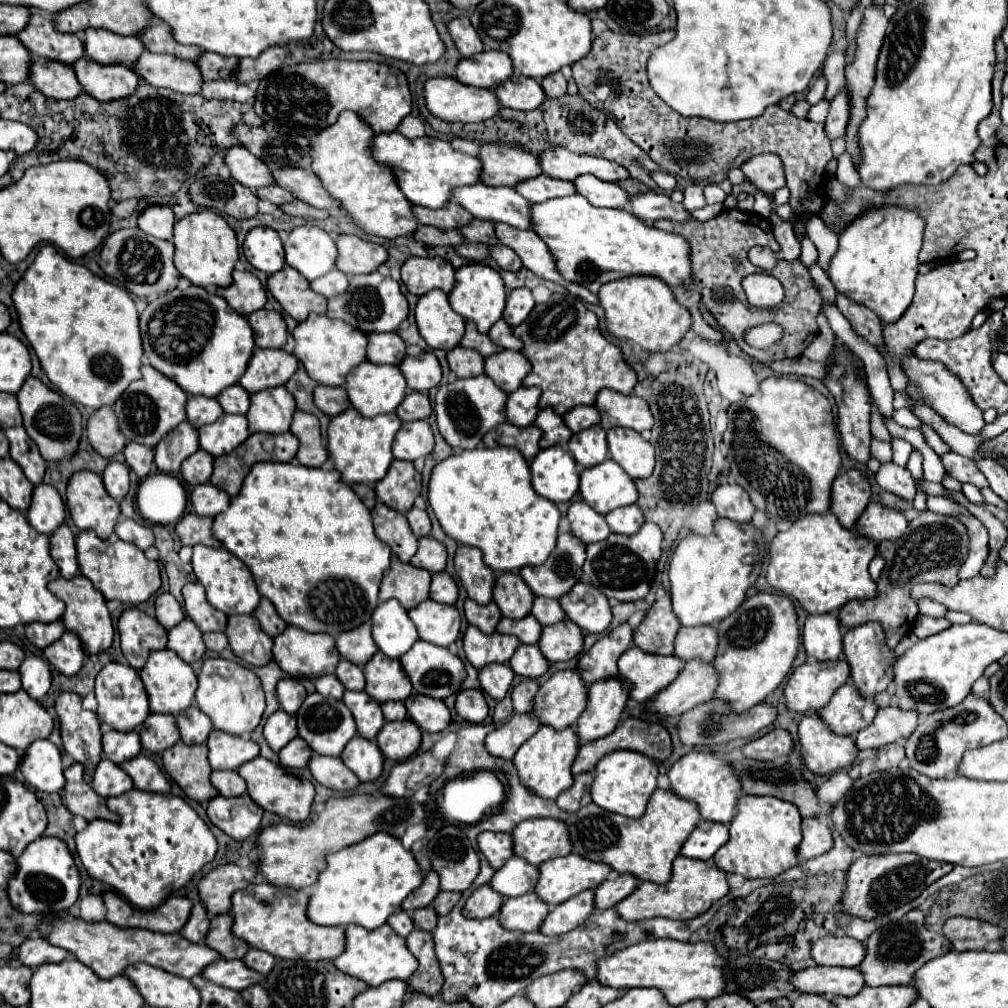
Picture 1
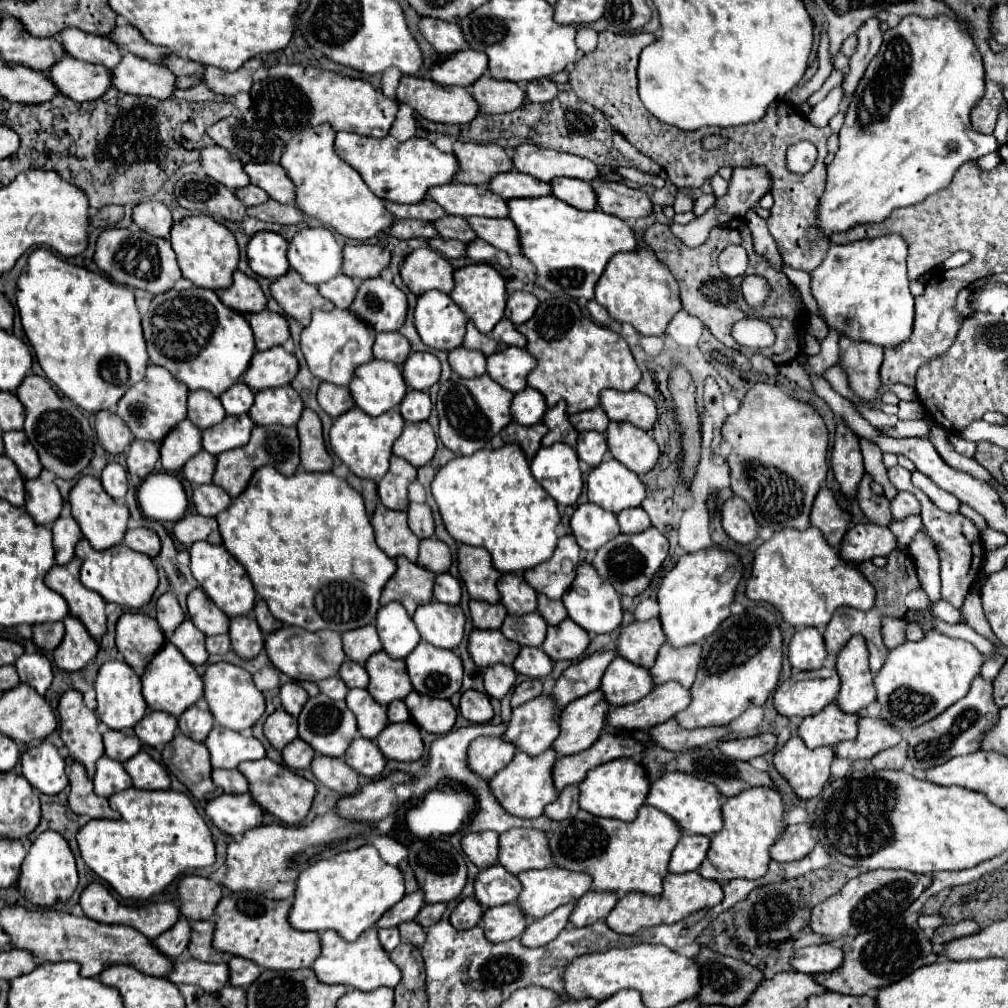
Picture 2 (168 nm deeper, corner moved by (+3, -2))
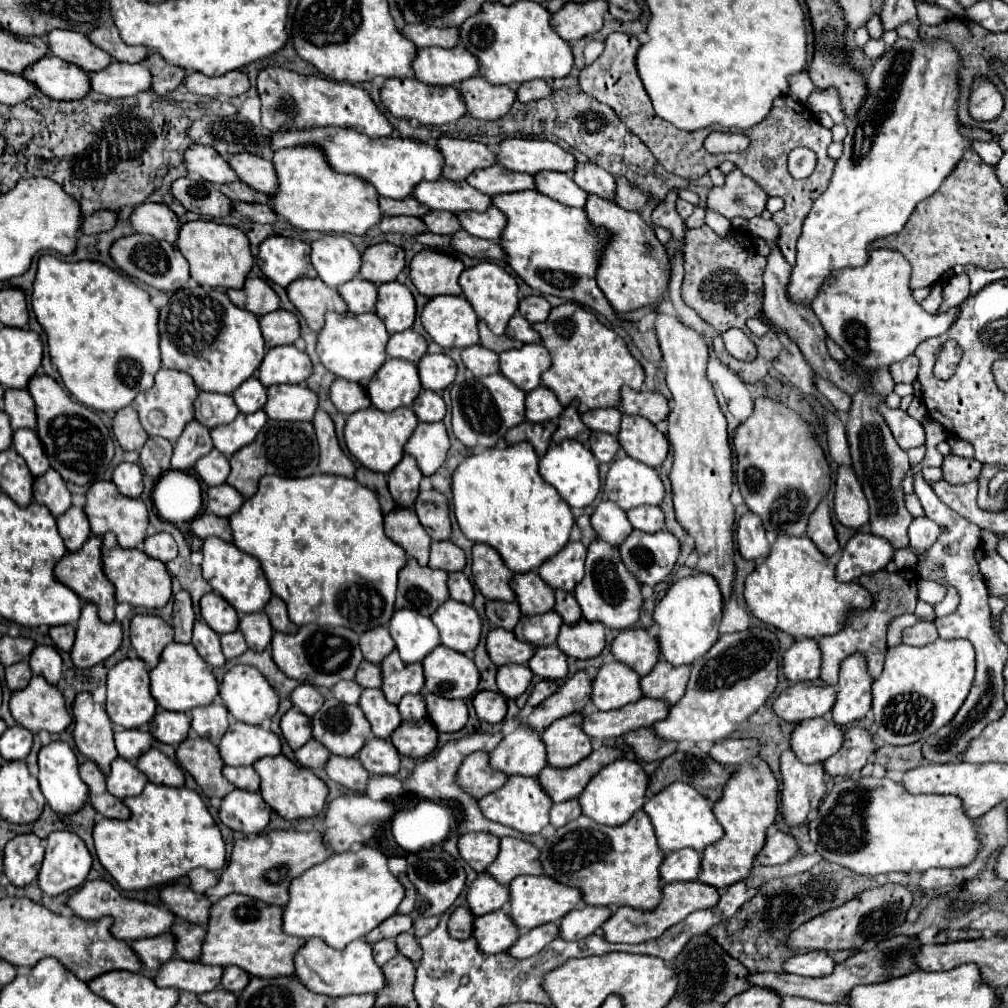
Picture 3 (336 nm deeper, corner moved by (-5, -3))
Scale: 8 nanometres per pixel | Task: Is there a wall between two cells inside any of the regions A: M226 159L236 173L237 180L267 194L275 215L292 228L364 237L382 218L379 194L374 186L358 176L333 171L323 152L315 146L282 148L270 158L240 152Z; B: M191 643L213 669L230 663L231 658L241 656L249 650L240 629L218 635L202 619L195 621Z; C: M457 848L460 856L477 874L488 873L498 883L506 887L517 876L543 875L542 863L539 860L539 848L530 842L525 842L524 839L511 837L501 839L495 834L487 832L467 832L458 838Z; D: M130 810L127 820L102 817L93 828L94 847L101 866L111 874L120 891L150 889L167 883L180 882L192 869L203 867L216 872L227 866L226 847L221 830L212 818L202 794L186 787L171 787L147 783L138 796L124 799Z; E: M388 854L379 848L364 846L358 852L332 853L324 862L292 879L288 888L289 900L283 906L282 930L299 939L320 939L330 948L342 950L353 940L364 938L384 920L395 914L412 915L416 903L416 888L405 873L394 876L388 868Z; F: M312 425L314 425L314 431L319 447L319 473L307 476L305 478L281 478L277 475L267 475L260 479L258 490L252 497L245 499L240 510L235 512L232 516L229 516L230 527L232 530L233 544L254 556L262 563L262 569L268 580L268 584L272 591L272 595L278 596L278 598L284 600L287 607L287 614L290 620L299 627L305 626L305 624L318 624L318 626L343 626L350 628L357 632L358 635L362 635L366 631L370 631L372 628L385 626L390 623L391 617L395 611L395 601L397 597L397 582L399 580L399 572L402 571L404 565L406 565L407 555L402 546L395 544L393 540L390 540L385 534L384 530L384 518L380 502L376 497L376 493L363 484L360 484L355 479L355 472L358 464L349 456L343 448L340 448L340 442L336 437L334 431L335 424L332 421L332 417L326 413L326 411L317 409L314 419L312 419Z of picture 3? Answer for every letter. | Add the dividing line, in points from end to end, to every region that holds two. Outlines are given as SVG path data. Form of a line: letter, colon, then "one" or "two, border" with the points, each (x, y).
A: two, border (270, 158), (276, 178), (276, 186), (268, 196)
B: two, border (220, 635), (220, 647), (223, 656), (228, 662)
C: two, border (500, 838), (498, 853), (485, 868), (485, 872)
D: one
E: two, border (398, 877), (397, 879), (404, 889), (404, 895), (397, 906), (396, 912)
F: two, border (320, 472), (337, 475), (354, 478)

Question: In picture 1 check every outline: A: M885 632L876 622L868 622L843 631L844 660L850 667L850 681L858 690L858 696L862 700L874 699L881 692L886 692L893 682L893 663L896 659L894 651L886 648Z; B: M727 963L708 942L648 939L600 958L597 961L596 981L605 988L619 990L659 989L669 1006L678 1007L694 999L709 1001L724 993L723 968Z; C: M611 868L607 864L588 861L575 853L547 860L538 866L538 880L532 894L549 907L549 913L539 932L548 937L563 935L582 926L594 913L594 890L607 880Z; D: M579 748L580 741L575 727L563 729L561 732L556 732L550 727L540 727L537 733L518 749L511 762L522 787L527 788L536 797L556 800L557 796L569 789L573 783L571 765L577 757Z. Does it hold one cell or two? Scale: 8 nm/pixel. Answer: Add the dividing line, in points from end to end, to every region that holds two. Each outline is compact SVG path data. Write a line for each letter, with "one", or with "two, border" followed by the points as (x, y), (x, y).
A: one
B: one
C: two, border (593, 890), (579, 892), (570, 899), (549, 907)
D: one

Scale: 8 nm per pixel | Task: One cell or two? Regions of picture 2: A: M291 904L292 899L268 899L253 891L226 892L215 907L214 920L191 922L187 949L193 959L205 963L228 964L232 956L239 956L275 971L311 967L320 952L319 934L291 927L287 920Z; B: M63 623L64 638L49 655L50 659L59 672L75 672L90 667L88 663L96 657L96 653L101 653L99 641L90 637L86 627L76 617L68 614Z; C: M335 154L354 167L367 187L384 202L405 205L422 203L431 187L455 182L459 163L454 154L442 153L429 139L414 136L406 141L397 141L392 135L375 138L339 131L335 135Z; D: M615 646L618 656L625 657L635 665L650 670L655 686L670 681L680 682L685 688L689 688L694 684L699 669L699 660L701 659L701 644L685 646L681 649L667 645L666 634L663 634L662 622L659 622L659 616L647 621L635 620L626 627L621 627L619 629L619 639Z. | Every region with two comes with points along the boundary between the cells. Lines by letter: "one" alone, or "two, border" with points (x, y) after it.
A: two, border (214, 920), (212, 945), (216, 949), (223, 950), (232, 955)
B: one
C: one
D: two, border (666, 644), (657, 651), (656, 658), (650, 669)

